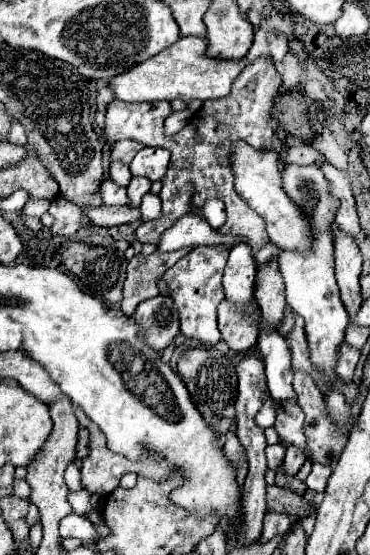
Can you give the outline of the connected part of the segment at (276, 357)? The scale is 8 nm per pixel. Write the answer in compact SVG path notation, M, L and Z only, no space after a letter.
M260 333L258 351L266 365L270 397L274 401L296 403L296 391L292 387L294 369L290 365L292 353L286 339L280 333Z

